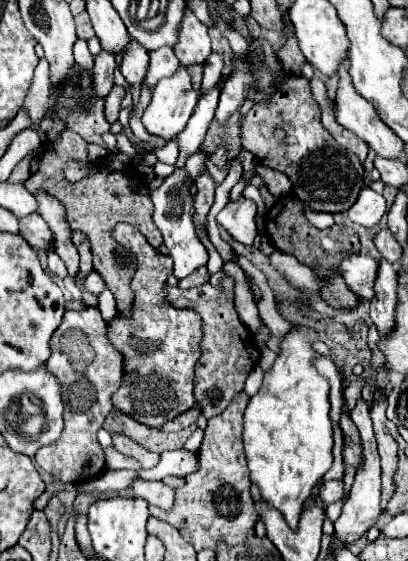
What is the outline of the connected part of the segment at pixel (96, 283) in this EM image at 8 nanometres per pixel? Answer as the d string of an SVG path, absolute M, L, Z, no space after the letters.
M92 272L92 274L84 280L84 288L90 290L90 292L94 292L94 294L100 294L100 292L106 288L106 284L104 284L104 280L102 280L96 272Z

